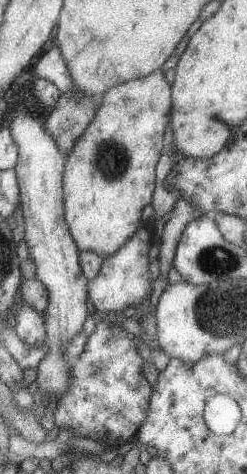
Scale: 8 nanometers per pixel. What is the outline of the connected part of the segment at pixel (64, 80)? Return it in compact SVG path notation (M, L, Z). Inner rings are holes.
M52 47L39 57L39 61L32 64L33 73L37 78L51 81L57 86L61 94L73 94L74 83L71 79L66 61L58 47Z

